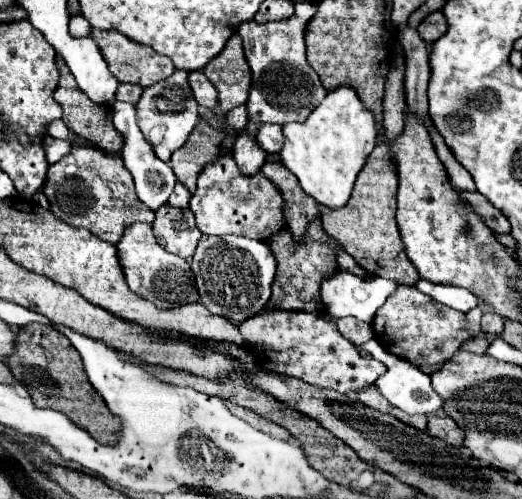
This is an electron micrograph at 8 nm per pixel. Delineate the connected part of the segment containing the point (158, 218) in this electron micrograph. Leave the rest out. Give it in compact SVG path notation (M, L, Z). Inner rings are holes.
M169 204L155 212L153 234L165 250L181 258L191 258L201 238L193 212L189 208L173 208Z

